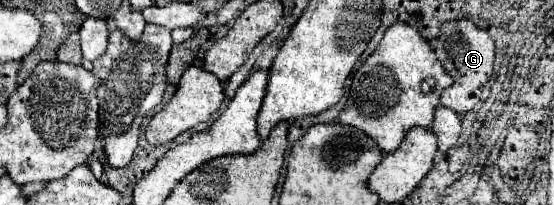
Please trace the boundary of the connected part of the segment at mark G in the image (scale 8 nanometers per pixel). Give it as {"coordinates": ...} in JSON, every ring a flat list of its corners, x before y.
{"coordinates":[[470,20,446,22,440,28,440,36,434,40,434,52,444,70,454,78,454,84,442,92,440,102,458,114,470,112,478,104,480,92,494,72,494,40]]}

